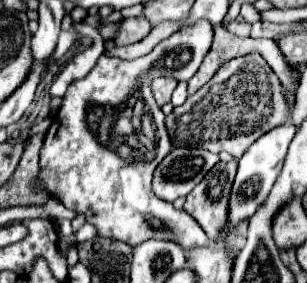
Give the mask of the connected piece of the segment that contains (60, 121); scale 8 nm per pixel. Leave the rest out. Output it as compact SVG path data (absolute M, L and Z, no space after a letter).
M200 21L194 27L180 29L172 37L160 41L148 55L134 61L124 61L102 53L94 69L86 77L70 83L62 99L62 107L46 133L44 147L40 153L38 177L44 181L44 187L52 197L62 201L68 209L84 213L86 221L96 227L100 237L118 239L130 245L140 245L148 239L164 239L180 243L184 251L190 251L192 247L210 245L202 227L186 211L174 209L172 203L160 201L150 191L150 181L156 165L172 151L172 143L164 127L164 113L160 111L152 95L150 87L152 79L156 77L172 77L176 81L192 79L204 55L210 51L210 43L212 43L212 25L208 21Z

